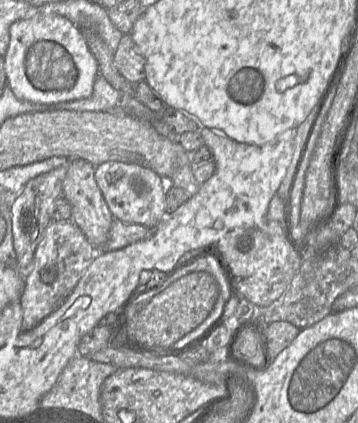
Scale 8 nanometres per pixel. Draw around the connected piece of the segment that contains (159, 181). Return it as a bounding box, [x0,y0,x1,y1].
[95,161,166,229]

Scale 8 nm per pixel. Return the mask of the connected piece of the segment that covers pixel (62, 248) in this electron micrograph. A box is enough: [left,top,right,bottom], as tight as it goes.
[20,221,102,331]

